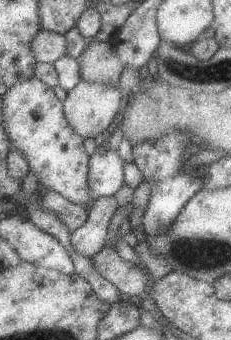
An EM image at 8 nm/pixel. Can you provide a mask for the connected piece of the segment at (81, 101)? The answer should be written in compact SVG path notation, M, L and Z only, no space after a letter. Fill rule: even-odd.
M86 81L67 92L65 113L74 130L84 138L106 132L121 112L123 92L116 86Z

